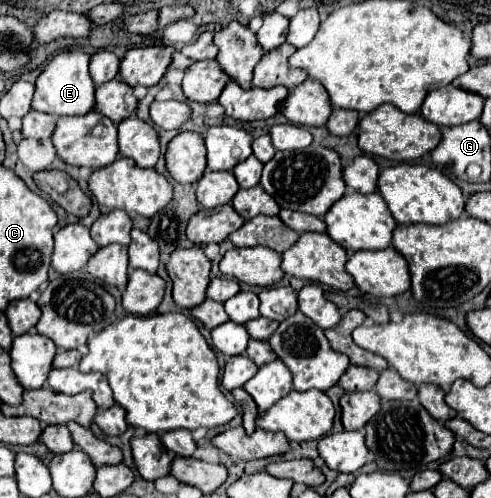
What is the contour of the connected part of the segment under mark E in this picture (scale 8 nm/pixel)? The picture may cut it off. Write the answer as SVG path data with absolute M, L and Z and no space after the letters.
M79 49L63 51L55 55L47 67L41 71L35 83L35 95L33 95L33 109L41 113L51 115L85 115L95 107L95 85L89 75L89 59L91 55Z

